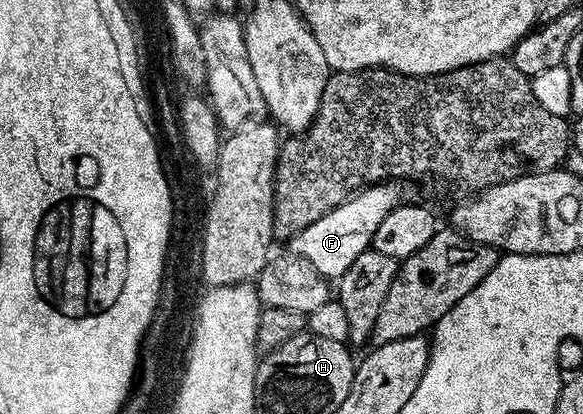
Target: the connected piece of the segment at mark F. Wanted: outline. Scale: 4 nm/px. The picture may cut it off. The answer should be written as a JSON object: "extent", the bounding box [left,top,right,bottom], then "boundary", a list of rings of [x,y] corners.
{"extent":[290,180,401,280],"boundary":[[[389,180],[364,187],[359,194],[347,198],[338,208],[326,212],[322,220],[314,220],[310,228],[302,228],[302,232],[295,234],[290,240],[291,253],[307,260],[325,278],[339,280],[346,268],[358,260],[361,252],[371,247],[374,232],[378,232],[378,224],[386,220],[394,207],[401,205],[400,186],[399,181]]]}

